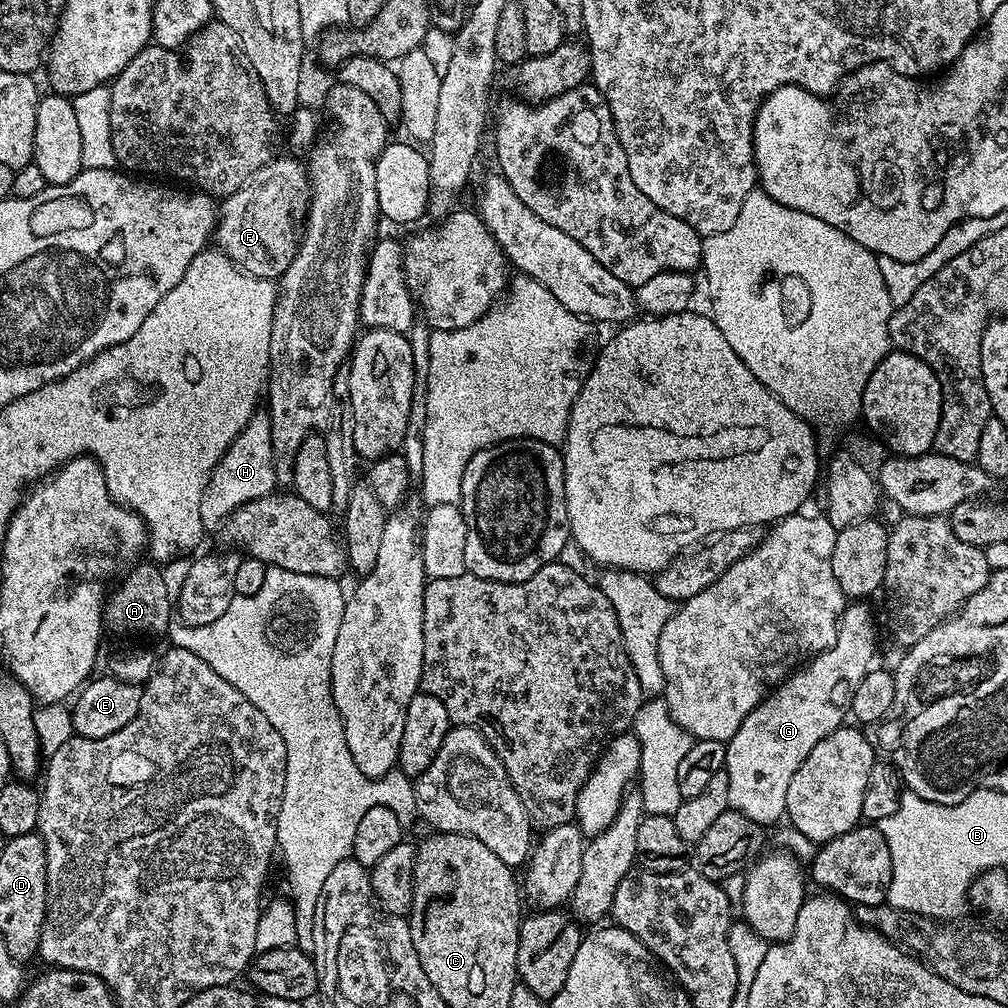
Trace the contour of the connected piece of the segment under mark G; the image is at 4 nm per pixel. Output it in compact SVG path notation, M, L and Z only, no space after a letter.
M849 603L840 616L840 629L834 646L813 656L771 689L764 701L745 718L742 726L738 726L731 740L727 741L724 771L730 778L728 806L731 811L746 814L746 818L765 826L771 826L779 816L781 819L786 813L786 790L790 787L798 766L806 762L806 754L810 754L810 750L814 750L814 746L818 746L818 742L822 742L826 734L838 730L845 723L852 706L854 690L858 690L862 678L866 678L874 664L872 659L876 656L876 620L864 604L867 603Z

